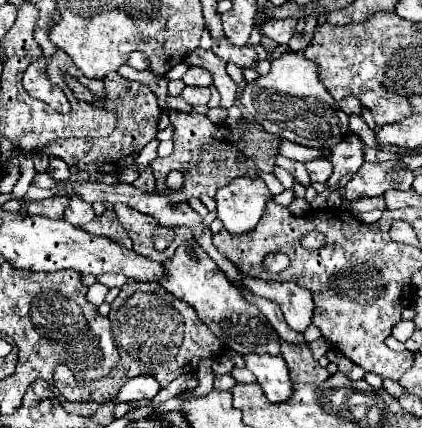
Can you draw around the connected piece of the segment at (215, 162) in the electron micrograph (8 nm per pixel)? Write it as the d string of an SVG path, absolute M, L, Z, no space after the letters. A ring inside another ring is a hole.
M170 111L170 121L176 127L174 151L166 159L154 159L152 171L156 177L156 189L160 193L166 191L172 197L172 201L186 203L190 197L200 197L200 195L214 197L220 187L228 185L240 175L258 177L260 173L274 173L274 167L276 167L274 157L280 153L282 139L266 133L264 129L260 129L260 125L242 119L238 127L230 127L224 123L212 123L206 115L200 115L196 111L192 113ZM174 169L184 173L186 185L180 193L172 195L172 191L166 189L164 181L166 181L166 175Z

